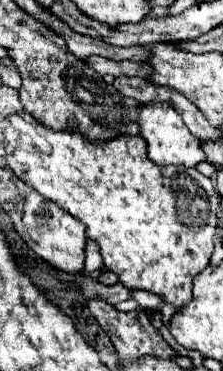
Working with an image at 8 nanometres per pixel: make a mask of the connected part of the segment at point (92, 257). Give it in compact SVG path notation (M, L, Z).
M87 241L85 247L85 269L83 271L97 271L101 269L101 255L99 255L99 247L95 247L95 243Z

